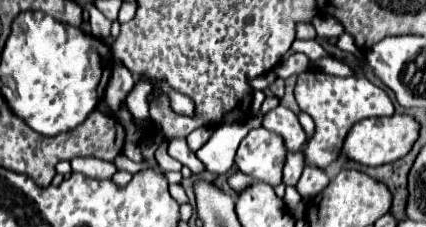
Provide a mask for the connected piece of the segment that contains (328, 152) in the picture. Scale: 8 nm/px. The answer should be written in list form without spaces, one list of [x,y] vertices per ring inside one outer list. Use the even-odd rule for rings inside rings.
[[[308,69],[298,75],[294,95],[300,109],[308,113],[316,125],[302,153],[304,153],[304,163],[318,169],[326,169],[340,155],[340,145],[354,123],[368,117],[394,115],[394,105],[390,103],[388,95],[380,87],[372,85],[366,77],[362,77],[362,81],[350,81],[346,77],[334,77],[320,73],[316,69]]]

